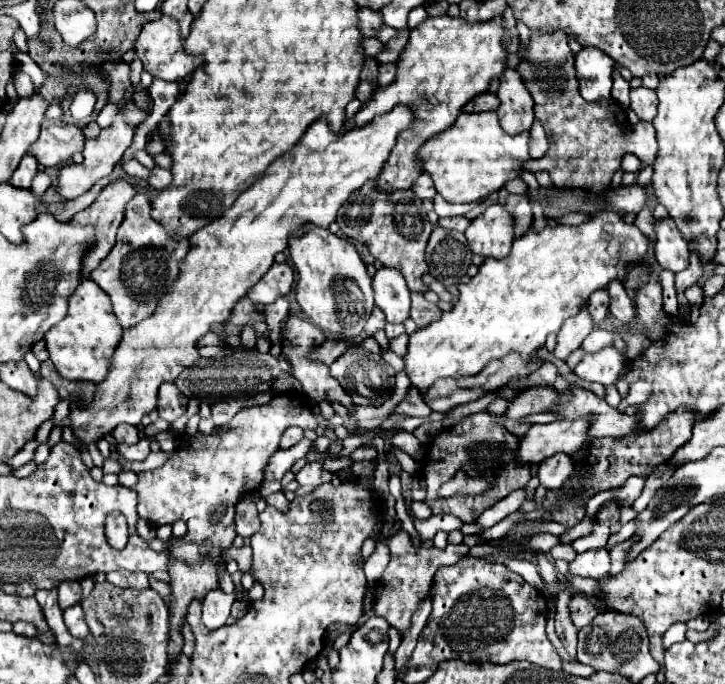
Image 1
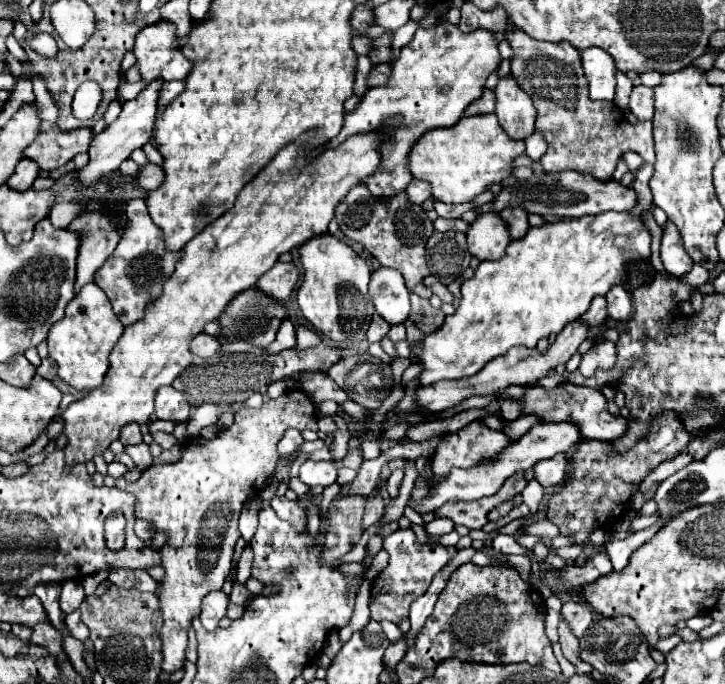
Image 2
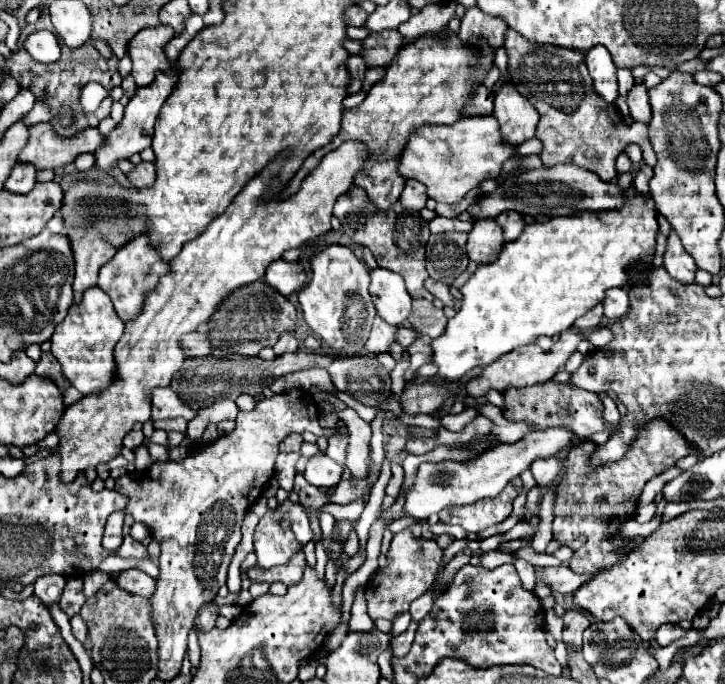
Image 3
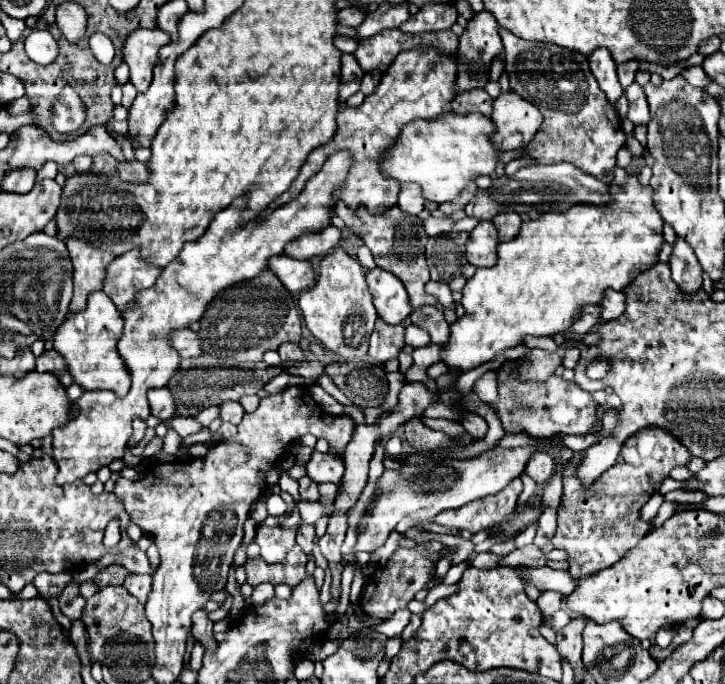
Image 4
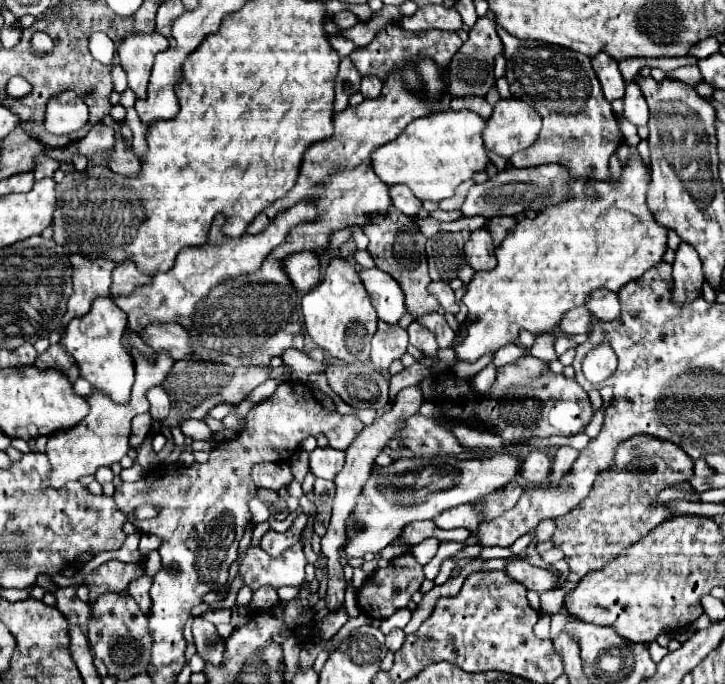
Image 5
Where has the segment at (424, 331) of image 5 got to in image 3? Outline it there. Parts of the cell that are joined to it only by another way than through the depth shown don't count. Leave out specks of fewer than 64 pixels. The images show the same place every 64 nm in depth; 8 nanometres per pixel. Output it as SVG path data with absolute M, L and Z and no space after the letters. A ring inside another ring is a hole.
M398 326L398 328L396 328L396 342L402 344L404 348L410 346L414 338L416 338L416 332L414 332L414 330L408 330L408 328L404 328L404 326Z

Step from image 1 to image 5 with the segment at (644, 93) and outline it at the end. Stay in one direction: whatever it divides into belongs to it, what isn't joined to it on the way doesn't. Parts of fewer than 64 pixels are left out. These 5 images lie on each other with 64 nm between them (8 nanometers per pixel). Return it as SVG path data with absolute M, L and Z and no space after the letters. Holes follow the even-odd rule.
M634 82L626 86L624 118L630 120L634 126L646 126L648 122L648 104L644 104L644 94L640 92L640 88Z

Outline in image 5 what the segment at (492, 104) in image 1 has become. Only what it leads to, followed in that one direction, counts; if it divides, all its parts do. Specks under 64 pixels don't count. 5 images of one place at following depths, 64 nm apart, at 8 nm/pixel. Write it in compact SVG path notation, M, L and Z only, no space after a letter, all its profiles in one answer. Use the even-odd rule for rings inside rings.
M462 96L462 98L452 98L450 108L452 108L452 110L472 110L472 112L480 114L484 120L488 120L490 114L492 114L492 106L486 102L484 96Z

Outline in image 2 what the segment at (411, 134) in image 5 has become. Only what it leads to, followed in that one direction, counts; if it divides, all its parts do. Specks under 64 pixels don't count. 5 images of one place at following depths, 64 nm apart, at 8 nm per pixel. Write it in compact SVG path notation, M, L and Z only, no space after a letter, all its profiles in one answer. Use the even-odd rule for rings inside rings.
M496 114L488 116L462 116L450 128L436 128L426 132L410 152L410 168L418 180L426 180L432 184L432 196L446 204L462 204L472 202L478 194L490 190L494 184L502 184L508 176L512 176L512 162L514 158L522 156L526 150L524 140L512 140L498 124Z

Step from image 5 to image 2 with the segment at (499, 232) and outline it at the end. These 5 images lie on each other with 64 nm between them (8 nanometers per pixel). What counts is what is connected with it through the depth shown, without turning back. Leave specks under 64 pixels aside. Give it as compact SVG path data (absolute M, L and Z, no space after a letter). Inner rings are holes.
M504 208L504 212L500 212L502 218L508 222L510 226L510 236L514 240L518 240L520 236L524 236L524 232L528 232L528 212L524 208Z

